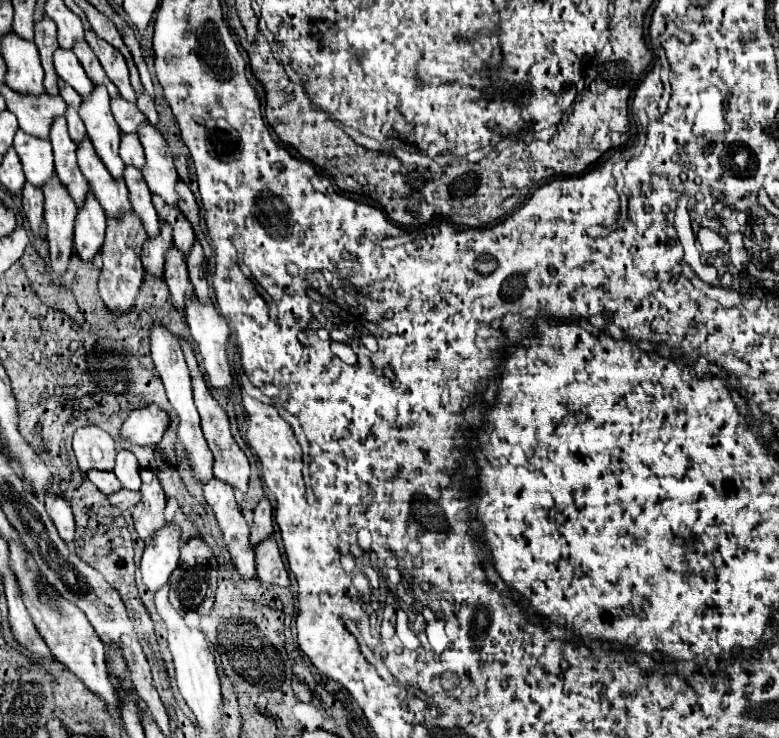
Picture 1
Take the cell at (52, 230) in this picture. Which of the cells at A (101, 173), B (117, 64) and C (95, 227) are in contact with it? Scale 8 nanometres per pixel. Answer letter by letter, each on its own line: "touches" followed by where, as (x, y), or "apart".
A: apart
B: apart
C: touches (74, 224)

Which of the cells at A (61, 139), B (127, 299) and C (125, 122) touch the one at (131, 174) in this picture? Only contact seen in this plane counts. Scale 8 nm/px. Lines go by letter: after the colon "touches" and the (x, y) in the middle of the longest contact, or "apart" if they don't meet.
A: apart
B: touches (142, 222)
C: apart

